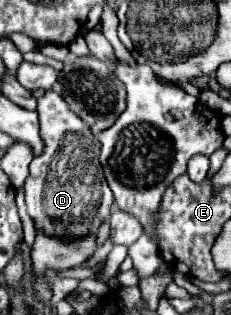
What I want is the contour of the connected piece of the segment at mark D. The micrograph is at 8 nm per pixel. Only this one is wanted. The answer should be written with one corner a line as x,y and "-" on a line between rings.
54,90
38,98
38,116
44,150
30,162
30,176
24,184
28,214
34,218
36,228
44,228
48,234
82,236
98,228
114,204
112,190
106,184
98,160
100,142
88,124

